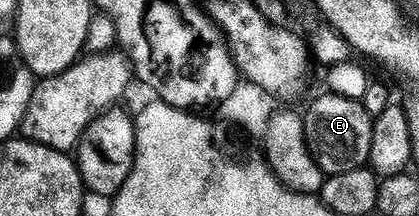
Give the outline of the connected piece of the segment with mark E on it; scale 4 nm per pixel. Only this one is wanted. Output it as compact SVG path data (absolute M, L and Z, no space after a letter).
M334 95L319 97L303 117L307 146L313 159L324 174L334 175L345 171L357 171L370 162L375 122L362 101Z

